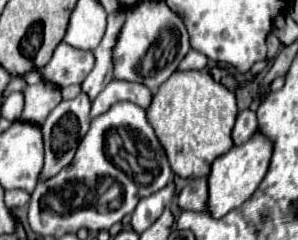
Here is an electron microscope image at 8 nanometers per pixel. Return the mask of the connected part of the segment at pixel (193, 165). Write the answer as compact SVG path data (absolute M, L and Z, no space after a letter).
M177 70L163 86L157 88L151 106L147 108L147 120L169 158L171 170L181 178L199 178L209 174L213 160L233 146L231 128L235 118L235 94L221 82L215 82L205 70Z

